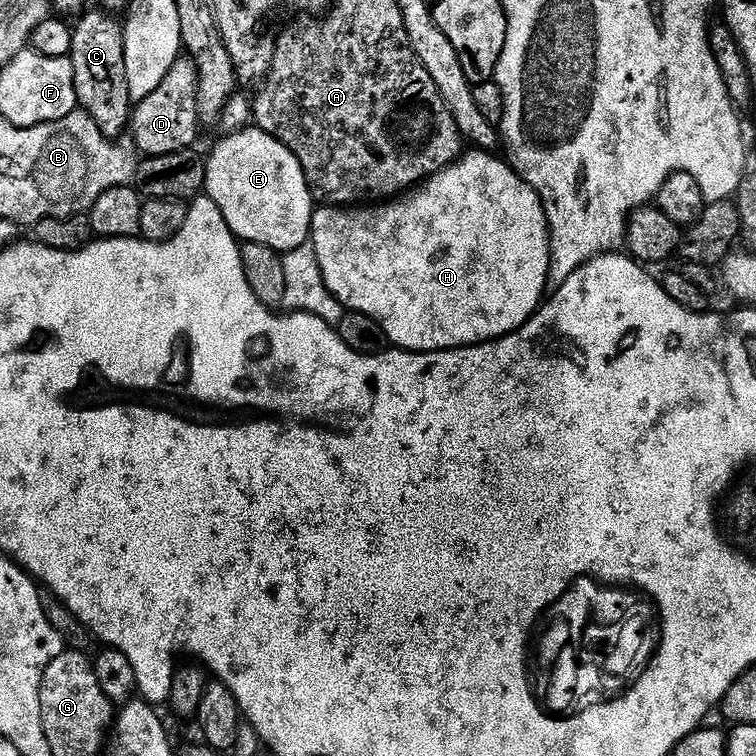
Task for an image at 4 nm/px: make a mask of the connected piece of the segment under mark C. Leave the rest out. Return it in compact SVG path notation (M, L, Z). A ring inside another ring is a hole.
M103 10L95 11L85 11L72 29L70 59L74 66L74 90L79 111L90 114L90 118L94 118L94 126L98 126L109 140L116 142L123 137L120 136L123 132L125 135L129 131L134 107L126 86L124 26L115 15Z

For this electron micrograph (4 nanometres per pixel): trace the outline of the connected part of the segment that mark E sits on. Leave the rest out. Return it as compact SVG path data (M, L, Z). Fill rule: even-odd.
M260 128L232 132L213 146L204 165L204 192L222 210L237 241L268 246L281 254L309 243L314 201L304 167L285 144Z

